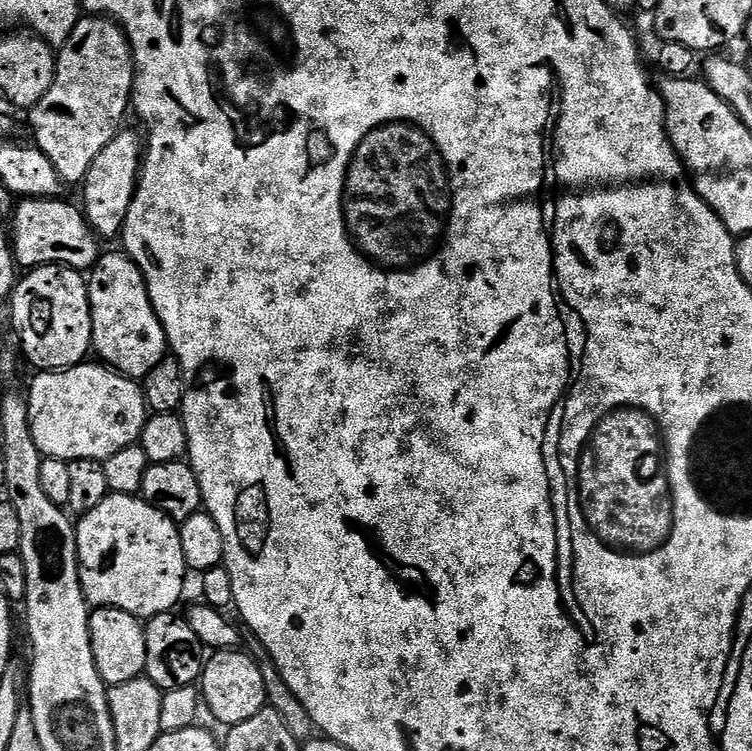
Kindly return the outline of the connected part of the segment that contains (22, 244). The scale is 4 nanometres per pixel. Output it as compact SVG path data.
M21 199L11 213L10 247L21 269L31 270L44 264L60 264L64 268L91 270L102 255L98 239L79 207L67 204L67 199Z

